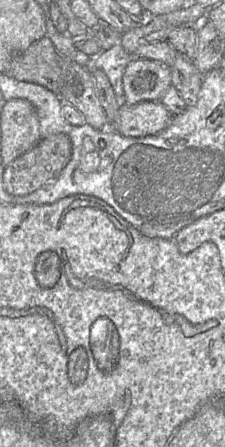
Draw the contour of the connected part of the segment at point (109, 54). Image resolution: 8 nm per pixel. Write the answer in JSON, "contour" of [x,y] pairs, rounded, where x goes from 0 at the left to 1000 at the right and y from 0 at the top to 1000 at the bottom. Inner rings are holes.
{"contour":[[[516,98],[404,130],[404,154],[444,154],[471,166],[529,237],[556,233],[542,172],[582,132],[587,125],[560,119],[538,98]]]}

